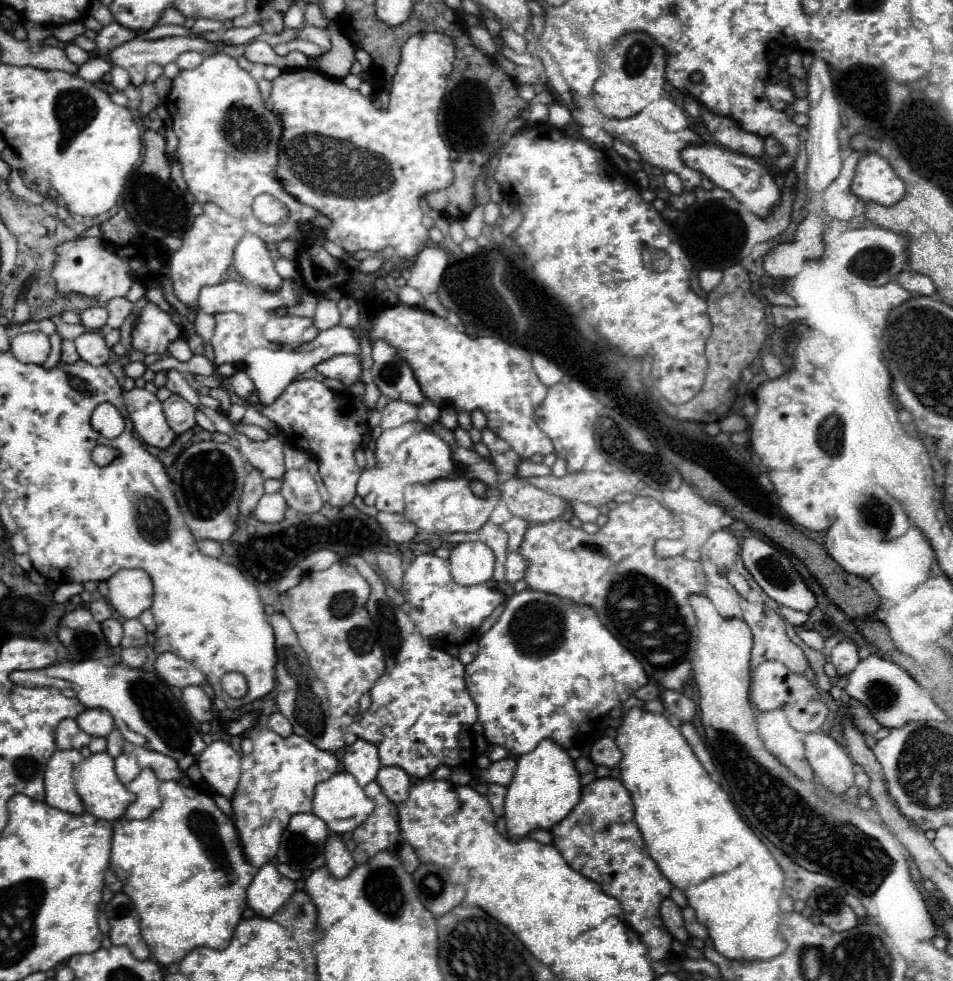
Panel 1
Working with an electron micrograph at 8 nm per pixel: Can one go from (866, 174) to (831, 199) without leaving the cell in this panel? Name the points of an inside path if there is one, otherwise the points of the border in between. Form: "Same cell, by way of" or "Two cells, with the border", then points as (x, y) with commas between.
Two cells, with the border (858, 198), (851, 191), (851, 185), (858, 162), (866, 153)

